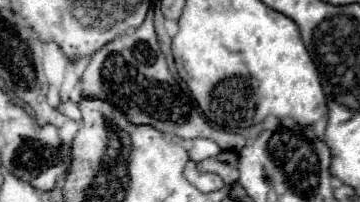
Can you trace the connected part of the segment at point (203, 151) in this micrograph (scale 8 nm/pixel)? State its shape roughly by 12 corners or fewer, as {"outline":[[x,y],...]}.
{"outline":[[207,138],[191,142],[191,160],[203,160],[221,152],[219,144]]}

